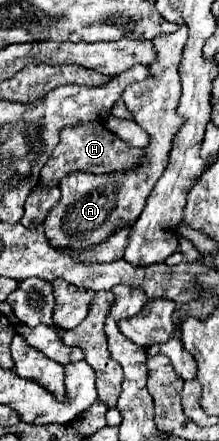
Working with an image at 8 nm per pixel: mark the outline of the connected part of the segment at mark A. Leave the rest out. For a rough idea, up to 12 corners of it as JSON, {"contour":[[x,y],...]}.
{"contour":[[185,26],[157,36],[149,78],[123,100],[149,132],[137,172],[61,180],[45,218],[73,252],[133,224],[167,168]]}

